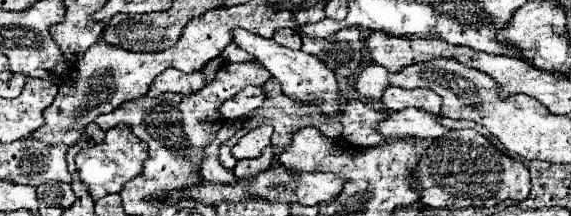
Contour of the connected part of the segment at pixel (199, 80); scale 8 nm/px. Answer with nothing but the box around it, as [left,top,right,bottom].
[146,68,206,98]

